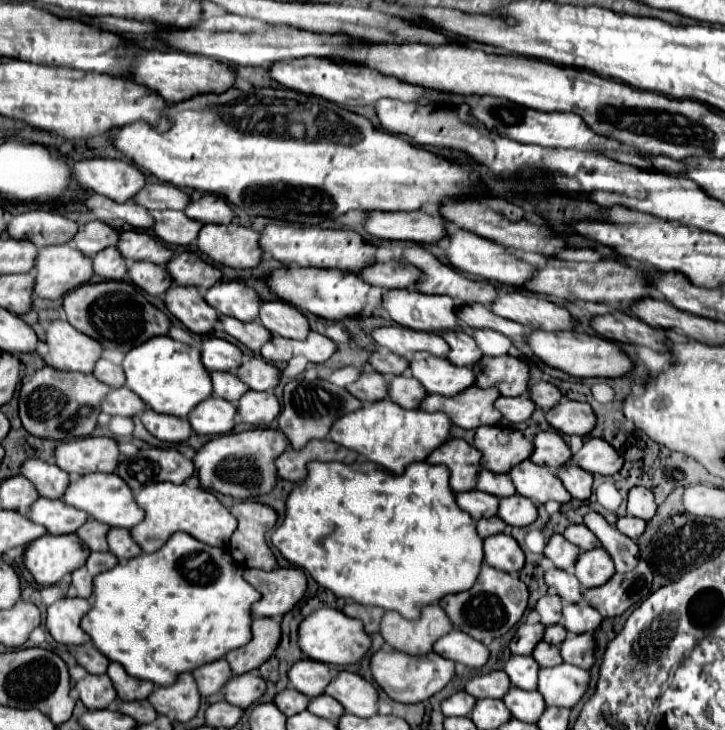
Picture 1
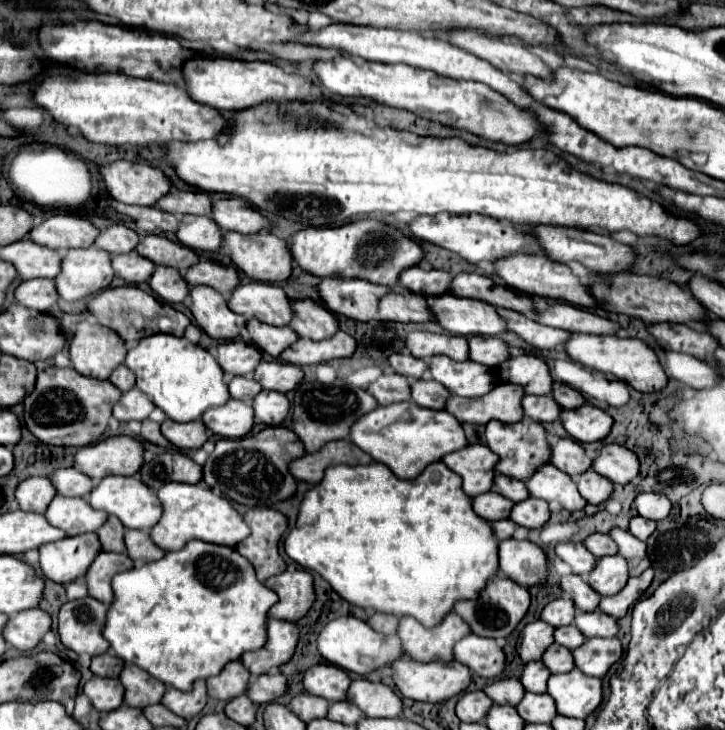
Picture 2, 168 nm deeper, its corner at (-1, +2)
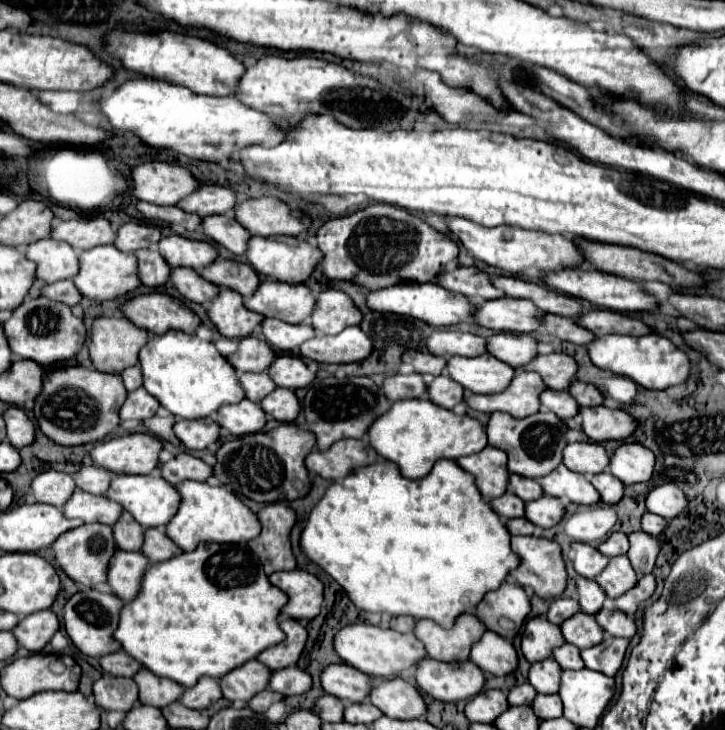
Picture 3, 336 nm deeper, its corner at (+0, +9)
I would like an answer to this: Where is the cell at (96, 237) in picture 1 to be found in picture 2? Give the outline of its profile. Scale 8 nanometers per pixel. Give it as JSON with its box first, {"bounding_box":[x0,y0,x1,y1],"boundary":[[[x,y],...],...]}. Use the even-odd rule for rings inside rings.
{"bounding_box":[93,225,139,255],"boundary":[[[111,225],[111,227],[103,229],[103,231],[99,231],[93,245],[97,249],[105,249],[105,251],[109,251],[113,255],[113,253],[129,253],[129,251],[133,251],[137,241],[139,241],[139,235],[135,231],[131,231],[129,227]]]}

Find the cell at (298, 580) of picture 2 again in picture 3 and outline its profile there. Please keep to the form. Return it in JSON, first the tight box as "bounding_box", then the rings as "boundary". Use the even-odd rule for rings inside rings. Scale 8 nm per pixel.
{"bounding_box":[270,570,324,620],"boundary":[[[304,570],[274,572],[270,576],[270,582],[282,592],[286,592],[290,598],[288,604],[282,608],[284,616],[296,620],[312,620],[320,614],[320,606],[324,600],[324,584],[316,576]]]}

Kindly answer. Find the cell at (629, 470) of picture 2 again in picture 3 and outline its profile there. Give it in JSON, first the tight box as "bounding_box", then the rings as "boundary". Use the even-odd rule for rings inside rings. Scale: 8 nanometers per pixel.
{"bounding_box":[610,444,654,486],"boundary":[[[620,444],[610,460],[610,472],[620,478],[626,486],[648,482],[654,470],[654,454],[650,448],[640,444]]]}

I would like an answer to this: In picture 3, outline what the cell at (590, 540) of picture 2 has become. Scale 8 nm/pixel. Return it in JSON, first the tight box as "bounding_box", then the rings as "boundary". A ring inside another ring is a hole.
{"bounding_box":[598,532,628,558],"boundary":[[[614,532],[606,542],[602,542],[598,546],[598,550],[608,558],[618,556],[618,554],[626,554],[628,552],[628,536],[624,532]]]}

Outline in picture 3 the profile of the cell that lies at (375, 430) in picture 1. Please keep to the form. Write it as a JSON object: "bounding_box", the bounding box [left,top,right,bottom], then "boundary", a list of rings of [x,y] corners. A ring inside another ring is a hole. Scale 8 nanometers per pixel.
{"bounding_box":[368,398,486,480],"boundary":[[[428,398],[394,402],[390,412],[380,416],[368,430],[368,440],[376,452],[400,466],[400,472],[410,480],[426,476],[440,458],[458,460],[486,448],[486,430],[482,422],[470,416],[458,416],[452,410],[432,404]]]}

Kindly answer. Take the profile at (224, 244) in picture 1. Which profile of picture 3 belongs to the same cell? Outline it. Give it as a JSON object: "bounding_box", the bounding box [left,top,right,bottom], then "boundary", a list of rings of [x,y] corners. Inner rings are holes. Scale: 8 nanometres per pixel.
{"bounding_box":[246,236,320,284],"boundary":[[[252,236],[246,258],[258,274],[276,276],[286,284],[302,284],[320,264],[320,248],[304,240],[294,246],[278,238]]]}

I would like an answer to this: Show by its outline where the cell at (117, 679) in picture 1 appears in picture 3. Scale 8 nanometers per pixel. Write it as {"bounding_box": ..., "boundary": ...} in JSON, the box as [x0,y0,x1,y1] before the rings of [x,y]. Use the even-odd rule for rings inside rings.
{"bounding_box":[134,668,184,708],"boundary":[[[142,668],[134,676],[134,682],[138,684],[138,690],[140,690],[140,702],[146,706],[166,708],[168,704],[180,700],[182,692],[184,692],[184,688],[180,684],[176,684],[174,680],[160,678],[146,668]]]}

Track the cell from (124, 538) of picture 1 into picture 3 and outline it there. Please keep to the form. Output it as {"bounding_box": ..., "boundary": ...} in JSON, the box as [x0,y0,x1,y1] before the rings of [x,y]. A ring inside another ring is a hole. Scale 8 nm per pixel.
{"bounding_box":[142,528,182,562],"boundary":[[[148,528],[144,536],[144,546],[142,554],[150,558],[150,562],[160,562],[160,560],[170,560],[170,556],[178,556],[182,550],[160,530]]]}

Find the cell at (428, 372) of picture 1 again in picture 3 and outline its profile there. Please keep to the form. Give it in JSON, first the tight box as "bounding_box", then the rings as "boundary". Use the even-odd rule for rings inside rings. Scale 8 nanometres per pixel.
{"bounding_box":[448,354,516,394],"boundary":[[[482,354],[476,358],[452,356],[448,360],[450,376],[460,382],[466,390],[474,394],[496,394],[508,388],[516,370],[508,364],[496,360],[492,354]]]}

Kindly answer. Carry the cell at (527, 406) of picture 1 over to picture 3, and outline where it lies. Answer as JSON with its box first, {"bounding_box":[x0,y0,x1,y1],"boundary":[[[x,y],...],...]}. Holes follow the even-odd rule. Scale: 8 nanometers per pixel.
{"bounding_box":[540,390,580,418],"boundary":[[[546,390],[540,394],[542,410],[554,412],[558,418],[574,418],[580,410],[576,400],[570,396],[570,392],[558,392],[558,390]]]}

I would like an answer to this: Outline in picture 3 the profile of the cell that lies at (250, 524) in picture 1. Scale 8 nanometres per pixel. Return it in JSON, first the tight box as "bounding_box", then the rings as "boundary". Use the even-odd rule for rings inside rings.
{"bounding_box":[248,504,296,576],"boundary":[[[268,504],[260,514],[262,532],[248,548],[260,558],[268,576],[278,570],[294,570],[296,558],[292,554],[290,530],[296,524],[296,512],[284,504]]]}

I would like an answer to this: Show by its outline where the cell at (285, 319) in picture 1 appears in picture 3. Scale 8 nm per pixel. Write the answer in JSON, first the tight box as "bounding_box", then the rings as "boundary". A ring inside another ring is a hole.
{"bounding_box":[312,290,362,334],"boundary":[[[324,290],[312,312],[312,326],[318,334],[340,334],[348,326],[358,326],[362,314],[352,298],[340,290]]]}

